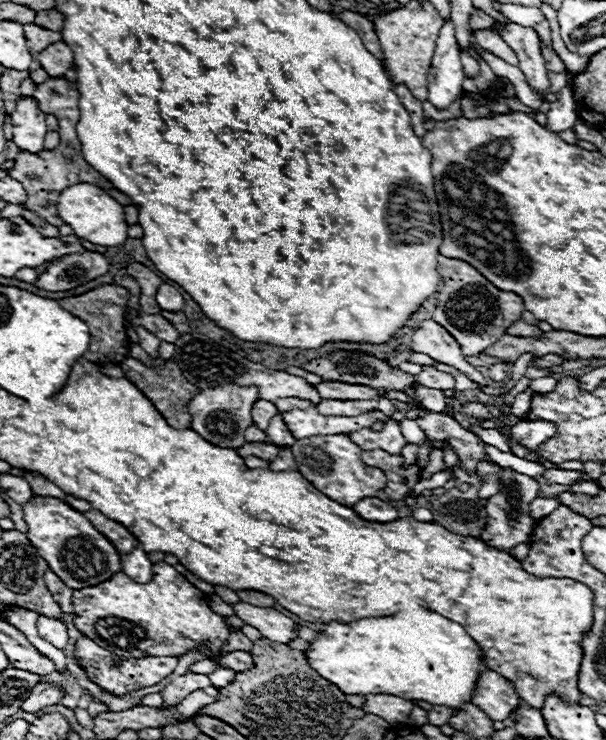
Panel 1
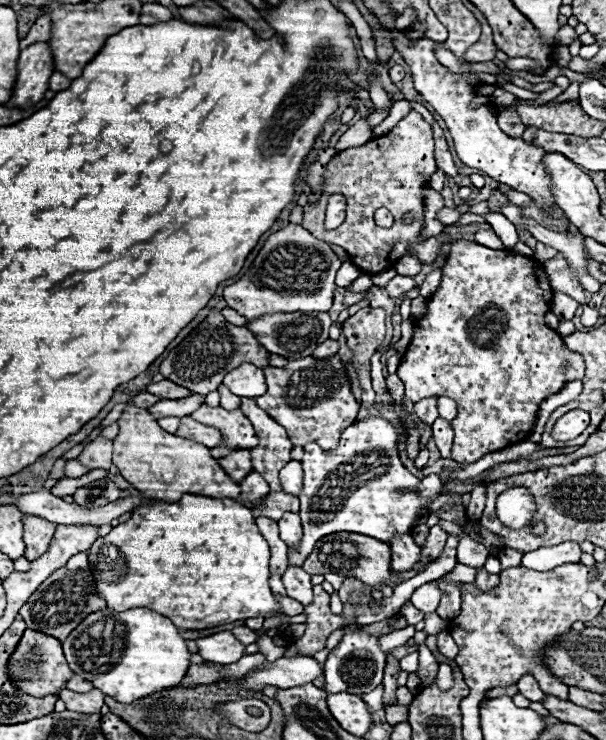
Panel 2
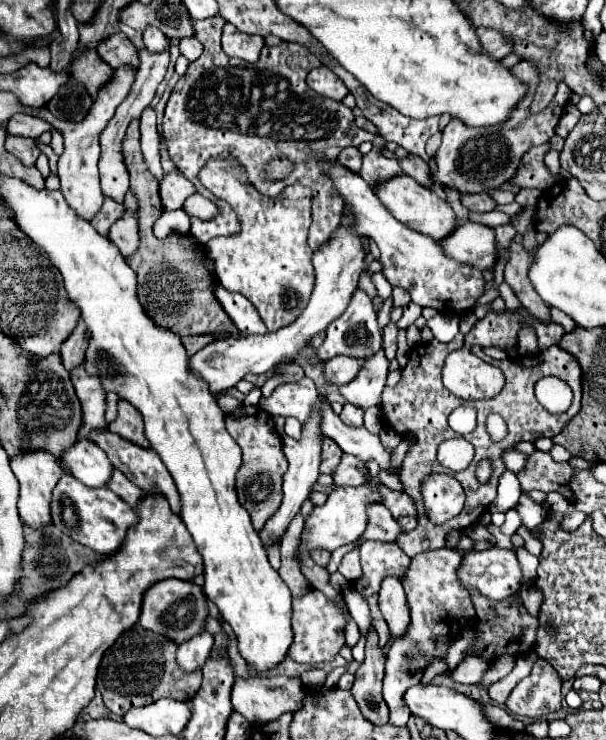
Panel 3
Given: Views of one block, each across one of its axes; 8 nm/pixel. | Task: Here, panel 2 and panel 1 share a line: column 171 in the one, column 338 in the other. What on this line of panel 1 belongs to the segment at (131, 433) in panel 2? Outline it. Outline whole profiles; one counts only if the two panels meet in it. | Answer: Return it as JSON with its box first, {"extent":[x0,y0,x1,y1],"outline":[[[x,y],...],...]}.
{"extent":[290,434,386,506],"outline":[[[328,434],[328,436],[302,438],[302,440],[296,440],[290,450],[298,462],[298,470],[304,476],[308,476],[308,480],[320,492],[324,492],[328,498],[344,506],[354,506],[362,498],[376,496],[376,492],[386,486],[384,472],[362,462],[360,458],[362,448],[350,440],[350,434]]]}

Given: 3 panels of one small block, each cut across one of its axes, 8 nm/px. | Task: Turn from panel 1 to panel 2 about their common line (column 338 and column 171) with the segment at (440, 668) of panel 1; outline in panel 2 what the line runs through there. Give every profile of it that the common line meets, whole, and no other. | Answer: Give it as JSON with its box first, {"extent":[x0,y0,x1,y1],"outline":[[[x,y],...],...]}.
{"extent":[64,608,192,704],"outline":[[[104,608],[88,614],[64,640],[64,654],[76,674],[124,704],[178,686],[190,668],[192,656],[178,628],[148,608],[132,608],[126,612]]]}

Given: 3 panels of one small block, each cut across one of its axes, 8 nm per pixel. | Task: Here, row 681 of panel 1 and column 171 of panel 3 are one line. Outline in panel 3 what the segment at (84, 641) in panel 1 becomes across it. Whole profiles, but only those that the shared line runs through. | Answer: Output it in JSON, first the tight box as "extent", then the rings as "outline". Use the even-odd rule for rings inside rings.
{"extent":[162,16,380,250],"outline":[[[222,16],[192,20],[194,38],[202,42],[204,52],[198,60],[190,62],[186,74],[180,76],[170,94],[162,120],[162,138],[170,160],[188,180],[192,180],[198,193],[218,207],[218,214],[212,220],[192,216],[190,234],[200,244],[206,244],[214,236],[236,232],[238,220],[230,205],[214,198],[202,188],[200,180],[196,180],[196,172],[210,158],[224,158],[232,154],[246,166],[248,182],[252,182],[266,196],[276,196],[288,184],[302,184],[312,190],[312,230],[308,244],[312,250],[318,250],[340,228],[342,216],[340,200],[332,196],[328,180],[324,180],[324,176],[320,176],[320,168],[316,168],[316,156],[336,160],[342,148],[360,146],[366,140],[380,138],[380,134],[358,128],[354,122],[354,112],[348,106],[328,100],[308,88],[306,74],[320,66],[320,60],[308,48],[294,42],[282,42],[274,48],[266,46],[260,60],[256,64],[248,64],[222,52],[220,36],[224,24],[226,20]],[[274,158],[288,158],[294,164],[292,172],[282,180],[258,176],[258,172],[262,172]]]}

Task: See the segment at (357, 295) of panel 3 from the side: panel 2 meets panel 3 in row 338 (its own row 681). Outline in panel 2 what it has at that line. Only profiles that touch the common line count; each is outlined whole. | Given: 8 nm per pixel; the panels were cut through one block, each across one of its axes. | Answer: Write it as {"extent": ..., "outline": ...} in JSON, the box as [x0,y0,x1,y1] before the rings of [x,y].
{"extent":[324,628,388,694],"outline":[[[360,628],[356,630],[348,630],[344,632],[340,644],[330,650],[328,660],[324,662],[324,692],[328,694],[336,694],[336,692],[350,692],[350,694],[366,694],[368,690],[374,690],[378,684],[382,684],[382,674],[384,674],[384,666],[386,666],[386,658],[388,652],[384,652],[378,646],[378,640],[384,634],[368,634],[362,632]]]}

